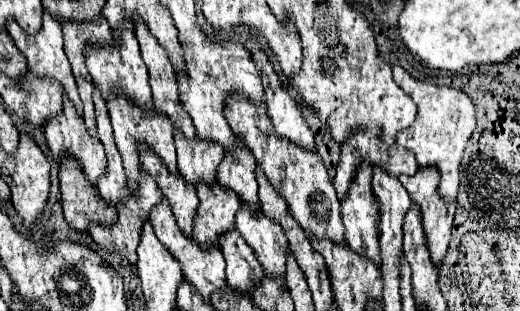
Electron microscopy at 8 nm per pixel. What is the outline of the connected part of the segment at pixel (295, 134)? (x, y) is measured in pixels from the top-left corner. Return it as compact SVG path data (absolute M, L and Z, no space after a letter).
M251 38L247 42L247 48L253 54L253 60L255 60L257 70L261 74L261 80L263 80L265 106L267 106L267 114L269 114L273 126L275 126L275 134L279 138L285 138L285 140L305 148L305 150L315 150L313 132L309 130L307 122L301 114L301 108L289 96L285 86L281 84L281 80L275 74L271 62L267 60L261 44L255 38Z

